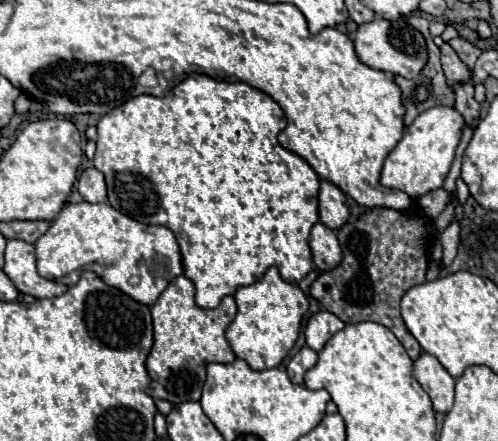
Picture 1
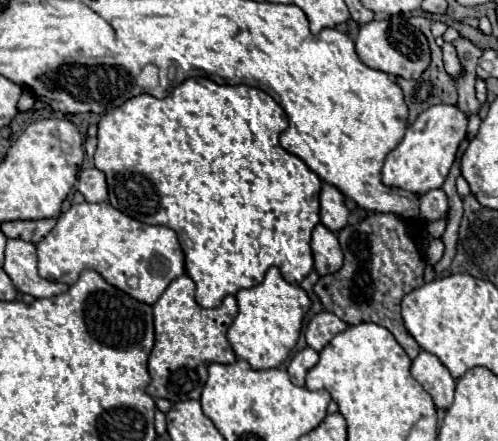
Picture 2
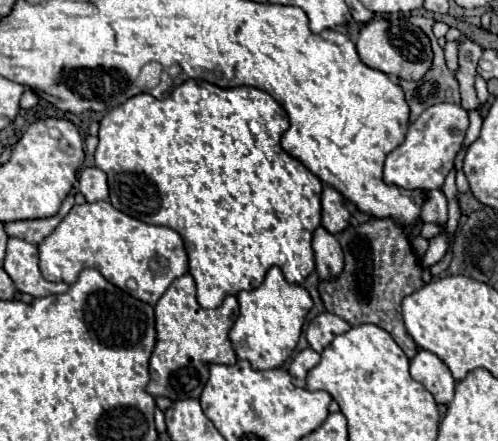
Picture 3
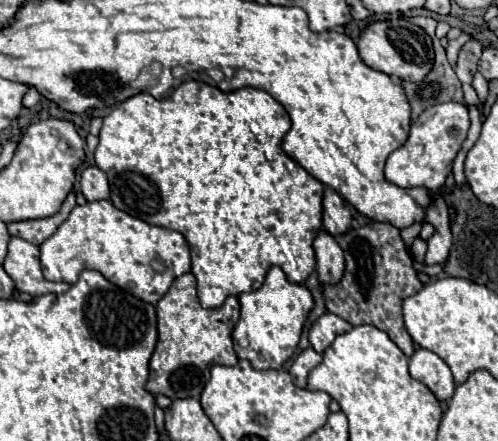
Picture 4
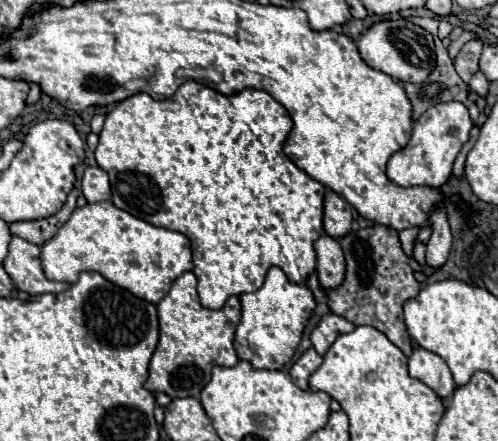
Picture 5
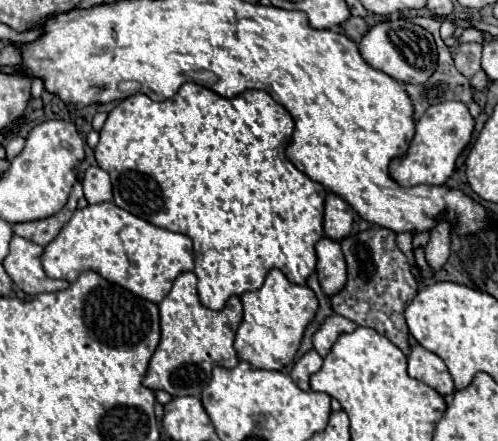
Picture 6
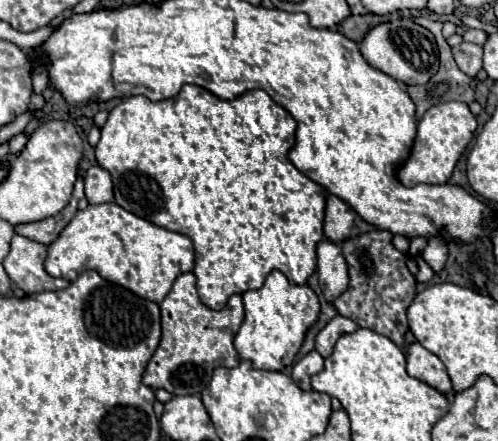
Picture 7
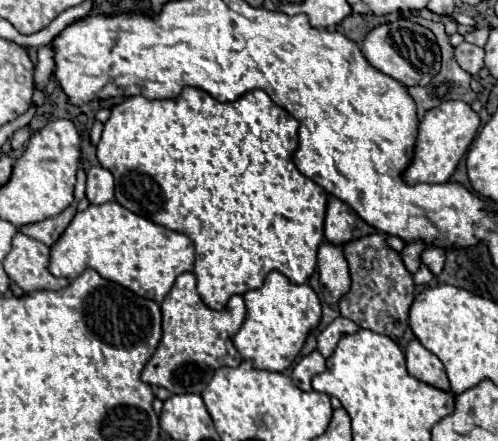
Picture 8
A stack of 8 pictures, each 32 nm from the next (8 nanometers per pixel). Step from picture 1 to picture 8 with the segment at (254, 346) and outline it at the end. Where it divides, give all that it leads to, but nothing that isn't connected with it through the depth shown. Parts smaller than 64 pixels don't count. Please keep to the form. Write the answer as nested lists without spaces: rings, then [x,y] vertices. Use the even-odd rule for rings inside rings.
[[[270,272],[262,284],[262,288],[258,290],[250,290],[244,294],[244,302],[246,302],[246,320],[242,324],[242,328],[238,330],[238,334],[234,336],[234,346],[236,350],[242,354],[244,360],[252,360],[256,368],[260,370],[268,370],[268,372],[284,372],[286,368],[290,368],[296,360],[296,356],[300,354],[302,346],[306,344],[308,334],[320,324],[322,318],[322,306],[320,300],[316,296],[316,292],[308,286],[308,284],[294,284],[290,282],[282,272]]]

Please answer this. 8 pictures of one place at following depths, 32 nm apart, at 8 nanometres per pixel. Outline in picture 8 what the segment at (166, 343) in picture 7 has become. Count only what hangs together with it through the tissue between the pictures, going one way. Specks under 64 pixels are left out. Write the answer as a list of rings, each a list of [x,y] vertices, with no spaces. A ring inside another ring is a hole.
[[[192,272],[180,274],[162,302],[162,340],[144,366],[142,380],[150,386],[168,388],[172,394],[200,394],[218,368],[238,366],[242,362],[232,338],[244,320],[246,304],[242,296],[232,296],[224,310],[212,310],[196,292],[196,276]]]

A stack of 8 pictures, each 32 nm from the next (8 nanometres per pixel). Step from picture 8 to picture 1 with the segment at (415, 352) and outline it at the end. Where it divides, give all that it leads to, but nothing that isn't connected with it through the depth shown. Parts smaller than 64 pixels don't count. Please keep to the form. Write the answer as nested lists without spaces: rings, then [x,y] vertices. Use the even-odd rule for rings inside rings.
[[[422,352],[418,360],[414,360],[414,378],[432,398],[436,412],[448,412],[454,402],[454,378],[448,370],[428,352]]]

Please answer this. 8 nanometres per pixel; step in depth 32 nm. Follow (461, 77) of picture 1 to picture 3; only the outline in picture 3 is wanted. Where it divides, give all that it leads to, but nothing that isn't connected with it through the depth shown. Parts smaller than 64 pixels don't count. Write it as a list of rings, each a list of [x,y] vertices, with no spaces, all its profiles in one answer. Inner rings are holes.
[[[461,36],[458,41],[448,42],[444,46],[444,54],[446,54],[446,62],[448,62],[448,68],[450,70],[456,70],[458,68],[458,46],[466,39],[465,36]]]

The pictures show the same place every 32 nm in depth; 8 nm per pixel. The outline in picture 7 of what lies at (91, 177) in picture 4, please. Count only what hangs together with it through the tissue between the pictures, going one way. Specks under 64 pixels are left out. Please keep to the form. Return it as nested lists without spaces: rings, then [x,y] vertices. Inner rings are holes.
[[[92,166],[84,176],[84,192],[90,204],[104,204],[114,200],[112,176],[100,166]]]

